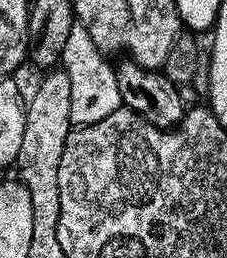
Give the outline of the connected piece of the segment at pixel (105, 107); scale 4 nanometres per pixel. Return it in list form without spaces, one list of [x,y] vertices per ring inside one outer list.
[[[75,23],[69,32],[60,60],[61,68],[66,70],[72,82],[71,126],[99,123],[100,119],[112,115],[112,111],[123,108],[118,71],[112,61],[110,65],[110,61],[111,58],[100,47],[96,47],[96,43],[92,43],[92,35],[88,35],[86,28]]]

